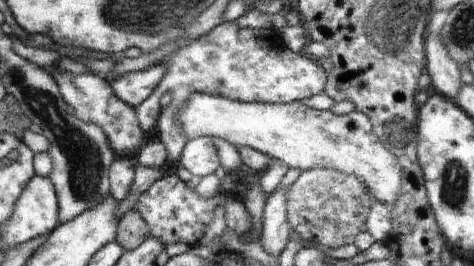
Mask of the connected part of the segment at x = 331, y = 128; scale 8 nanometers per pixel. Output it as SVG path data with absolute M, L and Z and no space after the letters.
M194 93L187 105L177 113L177 119L183 126L188 138L220 137L233 144L236 148L250 147L262 154L266 153L271 159L278 159L289 168L308 169L329 168L343 173L353 174L361 178L374 200L391 206L401 193L401 163L397 155L391 152L378 138L373 129L373 123L368 116L360 111L352 111L346 115L336 115L328 110L309 109L299 102L286 104L243 103L226 97Z

